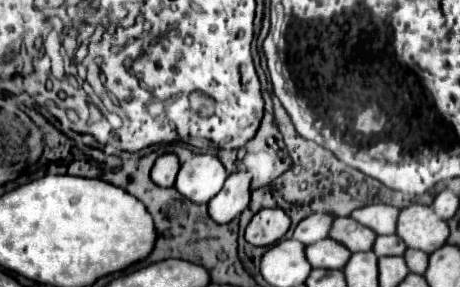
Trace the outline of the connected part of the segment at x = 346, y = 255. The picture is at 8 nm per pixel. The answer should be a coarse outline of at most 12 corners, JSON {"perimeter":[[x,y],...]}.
{"perimeter":[[324,238],[306,246],[312,268],[340,270],[352,252]]}

